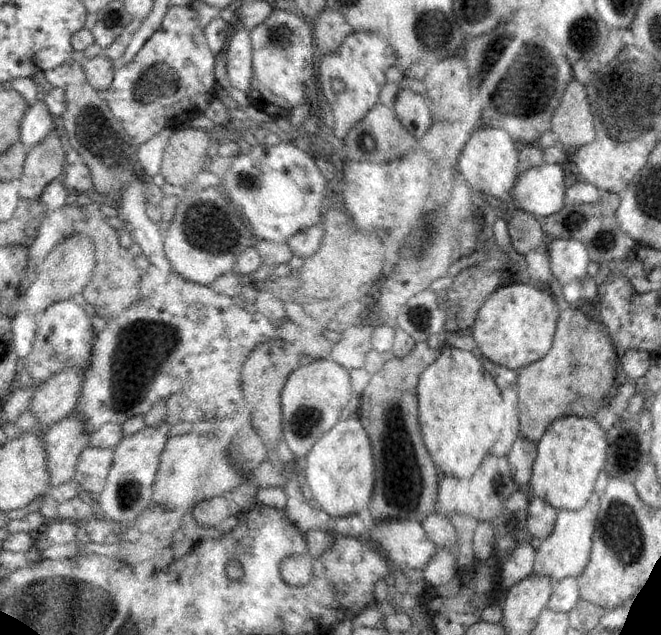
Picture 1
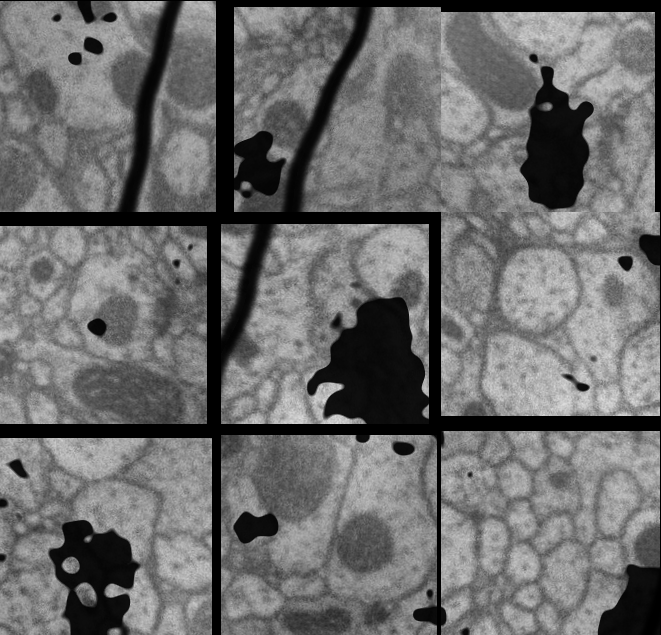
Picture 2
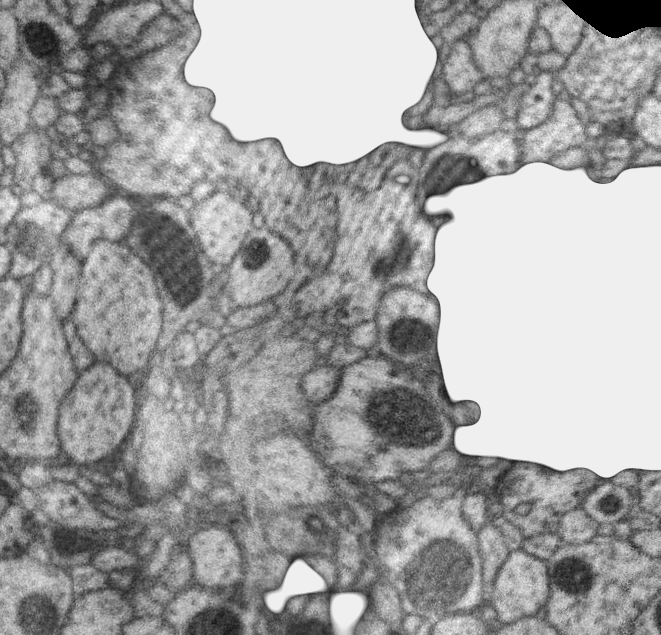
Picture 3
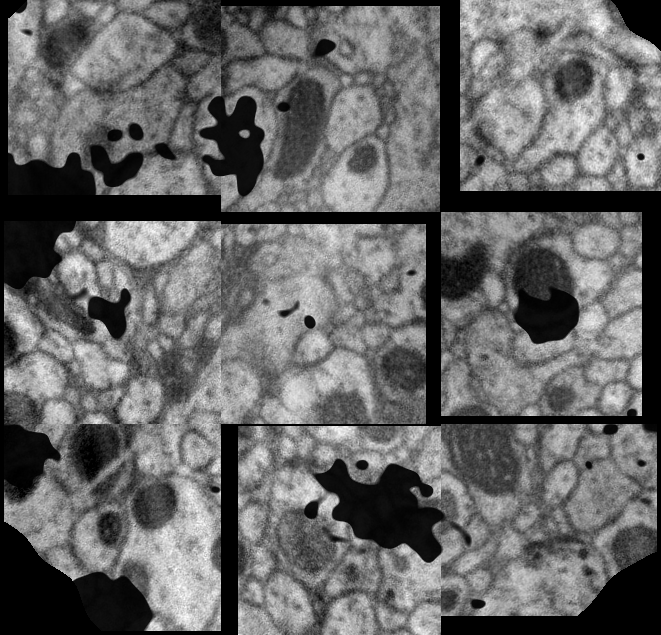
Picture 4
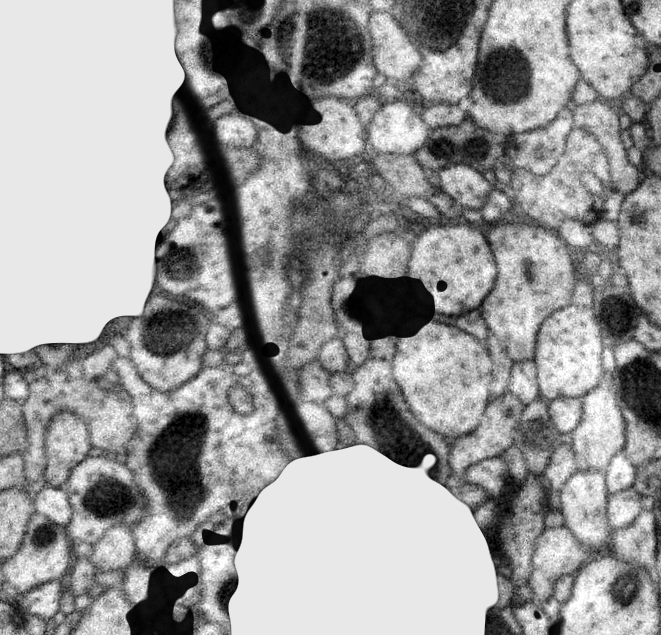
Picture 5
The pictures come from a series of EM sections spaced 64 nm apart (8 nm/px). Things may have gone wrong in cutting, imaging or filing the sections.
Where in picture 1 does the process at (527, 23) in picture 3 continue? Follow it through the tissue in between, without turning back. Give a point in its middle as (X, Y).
(6, 480)

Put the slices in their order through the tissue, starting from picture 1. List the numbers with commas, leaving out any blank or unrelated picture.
1, 5, 2, 4, 3

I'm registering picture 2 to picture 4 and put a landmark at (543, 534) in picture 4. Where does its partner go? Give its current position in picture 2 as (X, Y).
(17, 371)

